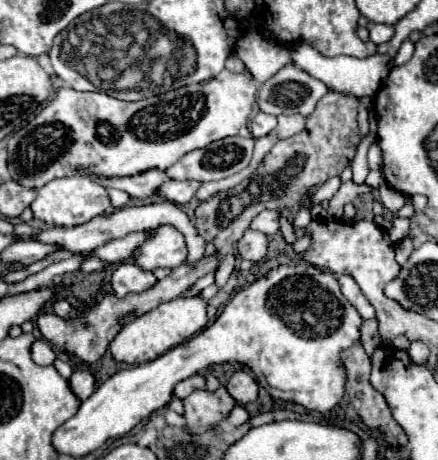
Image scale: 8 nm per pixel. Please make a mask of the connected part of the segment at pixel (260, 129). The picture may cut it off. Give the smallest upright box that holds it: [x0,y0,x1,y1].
[250,111,276,139]

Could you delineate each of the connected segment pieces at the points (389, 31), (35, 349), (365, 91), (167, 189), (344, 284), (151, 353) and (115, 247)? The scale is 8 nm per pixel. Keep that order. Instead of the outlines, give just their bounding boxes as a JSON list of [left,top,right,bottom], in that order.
[[370,25,394,45],[30,339,56,365],[290,43,394,97],[158,179,202,205],[338,275,376,319],[110,297,208,365],[94,231,152,263]]

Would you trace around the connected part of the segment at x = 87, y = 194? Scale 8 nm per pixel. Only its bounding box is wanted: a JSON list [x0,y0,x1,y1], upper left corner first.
[30,175,112,227]

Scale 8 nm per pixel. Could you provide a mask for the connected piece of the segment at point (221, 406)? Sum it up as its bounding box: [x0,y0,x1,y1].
[184,387,236,427]

